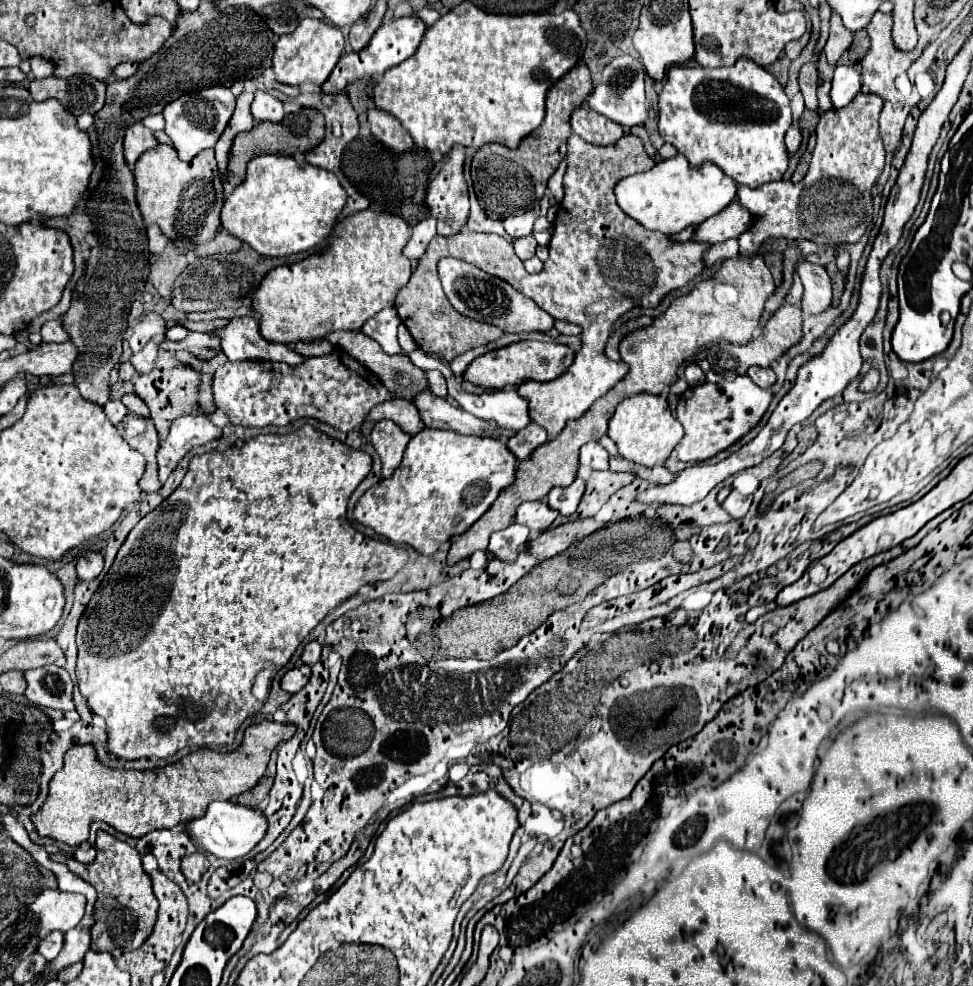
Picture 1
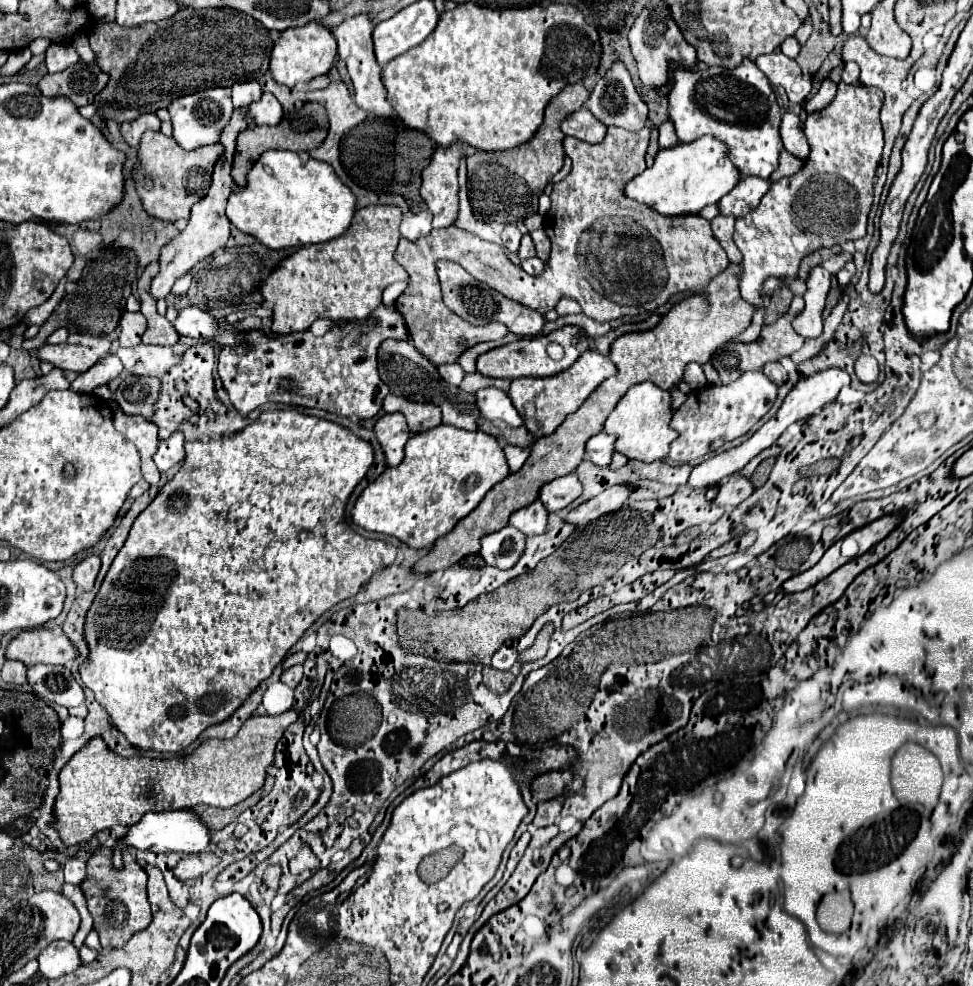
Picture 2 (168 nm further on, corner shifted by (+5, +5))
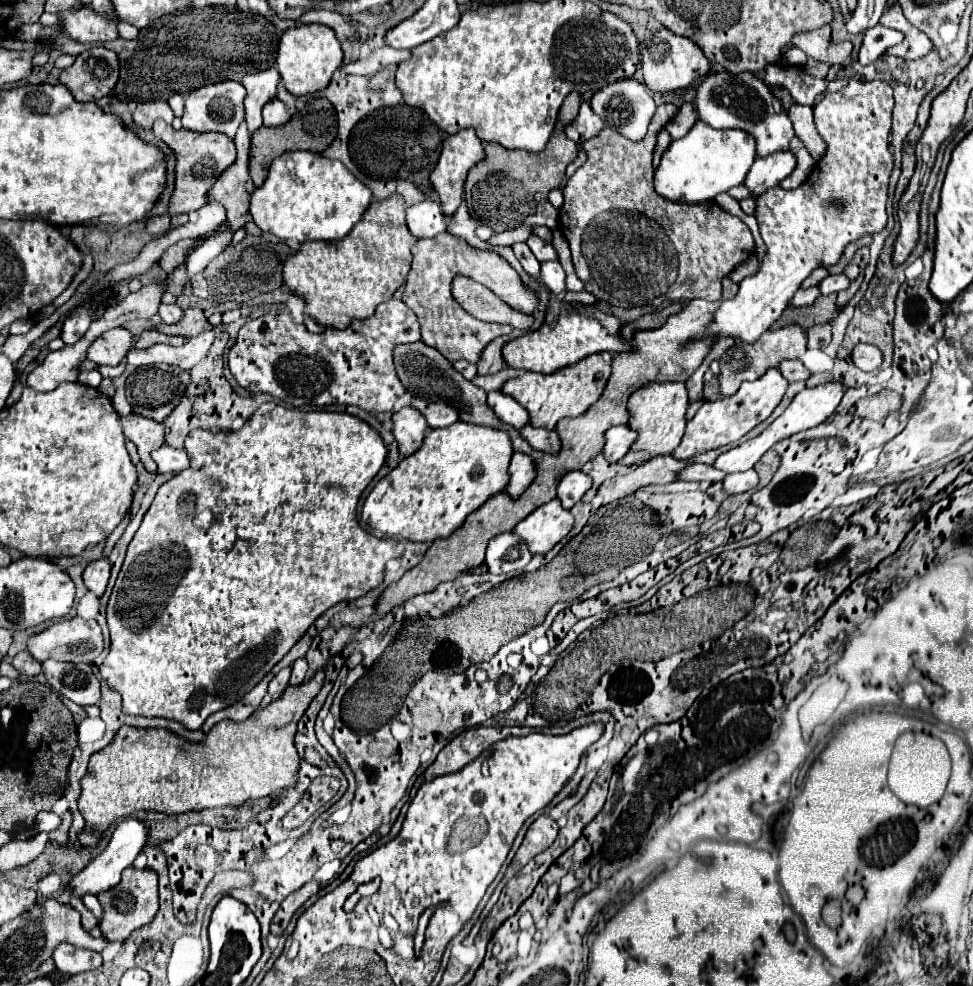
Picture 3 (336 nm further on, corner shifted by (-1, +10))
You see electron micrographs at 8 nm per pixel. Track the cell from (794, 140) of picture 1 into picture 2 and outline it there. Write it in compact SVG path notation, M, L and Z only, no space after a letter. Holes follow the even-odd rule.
M784 112L782 124L780 124L780 134L784 140L784 148L794 154L800 160L806 160L810 154L810 146L806 140L806 134L802 130L802 118L794 112Z

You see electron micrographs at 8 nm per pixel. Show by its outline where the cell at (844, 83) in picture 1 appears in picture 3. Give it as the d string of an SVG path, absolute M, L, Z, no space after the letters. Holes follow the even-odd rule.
M874 25L864 33L864 43L860 47L858 53L858 63L860 65L870 65L874 63L880 55L884 55L884 51L892 45L898 45L900 41L904 41L904 35L900 35L896 29L888 29L884 25Z

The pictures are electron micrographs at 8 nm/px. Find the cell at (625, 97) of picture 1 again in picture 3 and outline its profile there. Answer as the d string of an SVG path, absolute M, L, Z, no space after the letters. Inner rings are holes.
M632 77L620 79L620 81L616 81L616 83L612 83L612 85L606 85L606 87L600 89L600 91L596 91L596 93L592 95L590 105L592 105L594 113L600 115L602 121L604 121L608 127L616 129L618 133L622 133L622 135L628 137L630 141L640 141L640 139L644 139L646 129L648 129L648 123L650 123L650 119L652 119L652 115L654 115L654 109L656 109L654 99L652 99L652 97L648 95L648 91L646 91L646 85L640 83L640 81L636 81L636 79L632 79Z

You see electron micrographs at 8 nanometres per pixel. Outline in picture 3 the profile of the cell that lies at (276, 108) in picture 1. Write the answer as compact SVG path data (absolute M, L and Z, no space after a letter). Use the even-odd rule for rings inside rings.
M280 99L268 101L262 109L262 117L264 117L266 127L280 127L290 119L290 115L286 111L286 105Z

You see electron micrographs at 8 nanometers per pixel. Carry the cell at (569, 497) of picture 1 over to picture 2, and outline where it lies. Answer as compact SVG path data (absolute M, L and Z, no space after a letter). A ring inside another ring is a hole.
M572 472L568 476L554 478L546 486L542 486L540 500L548 508L548 512L556 512L556 510L570 506L580 494L582 494L582 484L578 482L576 474Z

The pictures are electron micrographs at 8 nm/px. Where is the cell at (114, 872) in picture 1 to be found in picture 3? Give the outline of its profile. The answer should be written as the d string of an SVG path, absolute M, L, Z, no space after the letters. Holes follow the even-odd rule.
M128 867L124 869L122 873L122 881L114 887L114 889L108 889L108 893L100 893L98 901L102 903L104 907L104 917L100 921L100 931L102 935L108 939L108 941L124 941L130 937L132 931L148 925L156 913L158 913L158 875L152 871L152 869L136 869L136 867Z

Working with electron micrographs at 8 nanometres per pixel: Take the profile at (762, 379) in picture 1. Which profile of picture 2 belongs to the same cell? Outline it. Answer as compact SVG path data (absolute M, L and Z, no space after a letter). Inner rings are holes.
M770 362L764 366L764 372L768 374L768 378L776 384L776 386L782 386L786 380L788 380L788 372L782 368L780 362Z

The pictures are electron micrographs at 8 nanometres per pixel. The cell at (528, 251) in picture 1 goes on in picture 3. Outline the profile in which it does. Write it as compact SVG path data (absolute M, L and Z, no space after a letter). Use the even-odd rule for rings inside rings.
M530 235L530 239L528 239L526 243L528 243L530 251L534 253L534 257L536 257L538 261L550 261L550 259L556 259L556 251L554 251L554 247L552 247L550 243L542 241L540 237Z

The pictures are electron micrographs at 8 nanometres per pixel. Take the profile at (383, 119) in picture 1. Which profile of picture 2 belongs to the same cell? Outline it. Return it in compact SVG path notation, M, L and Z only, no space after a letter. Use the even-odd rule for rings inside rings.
M360 14L360 16L354 16L354 18L348 18L344 20L342 24L334 26L332 28L332 34L338 42L338 56L346 62L346 68L348 68L348 74L352 78L352 84L354 84L354 100L360 108L372 112L374 116L380 116L380 118L390 118L394 116L394 110L392 106L388 104L386 100L386 88L380 80L380 72L382 68L378 66L376 62L376 56L374 56L374 46L372 46L372 22L366 14Z

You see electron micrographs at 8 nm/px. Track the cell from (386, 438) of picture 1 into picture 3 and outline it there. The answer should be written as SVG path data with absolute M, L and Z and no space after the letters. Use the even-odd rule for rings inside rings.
M404 407L392 415L392 433L402 457L412 455L422 445L426 429L426 419L414 407Z

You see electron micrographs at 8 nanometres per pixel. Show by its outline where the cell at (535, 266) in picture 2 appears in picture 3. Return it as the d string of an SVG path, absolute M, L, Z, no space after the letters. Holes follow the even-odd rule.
M544 261L544 263L540 265L540 279L542 279L542 283L544 283L550 291L554 291L554 293L566 291L566 287L564 287L566 275L564 275L564 269L560 267L558 261Z

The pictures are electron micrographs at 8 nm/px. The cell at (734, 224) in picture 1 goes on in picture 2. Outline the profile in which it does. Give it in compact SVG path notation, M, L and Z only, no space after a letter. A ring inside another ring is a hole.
M758 176L740 178L736 188L730 190L730 194L726 194L726 198L722 198L722 202L718 202L720 212L732 214L736 218L748 214L750 210L754 210L760 204L760 200L768 192L770 184L772 184L770 180L764 180Z

